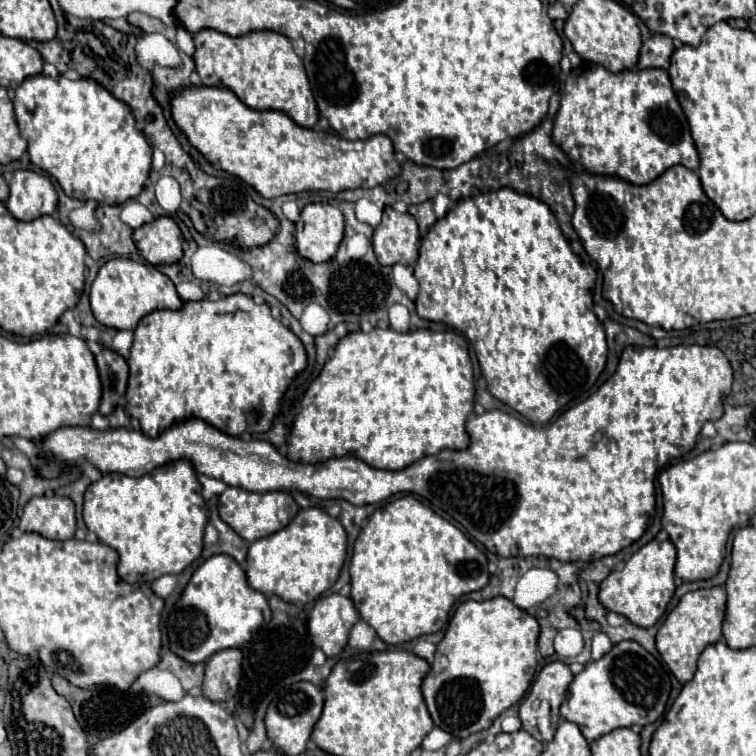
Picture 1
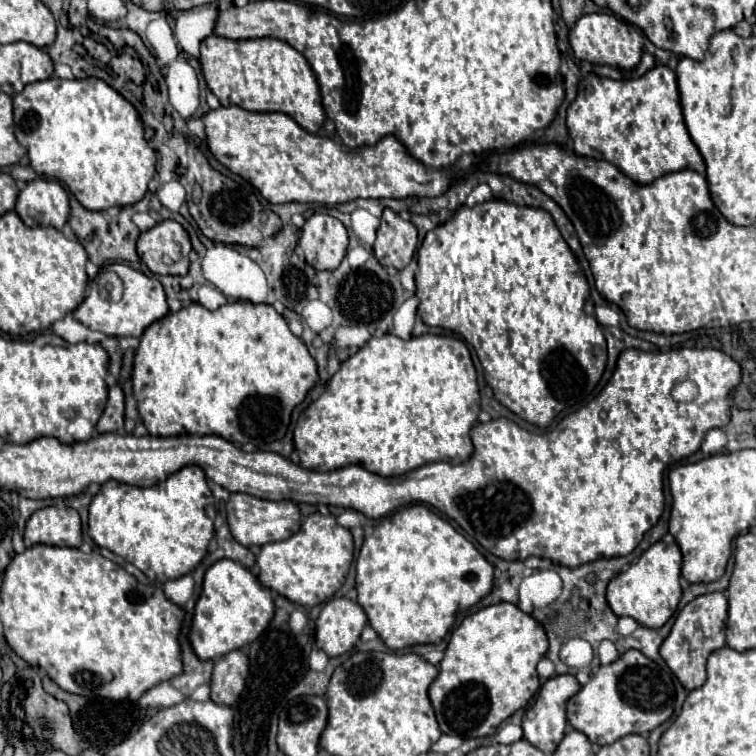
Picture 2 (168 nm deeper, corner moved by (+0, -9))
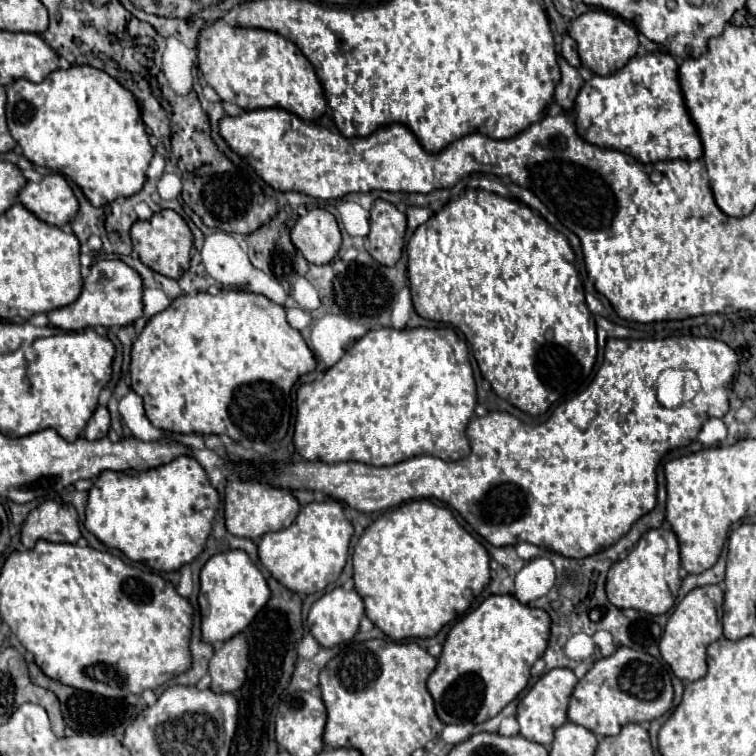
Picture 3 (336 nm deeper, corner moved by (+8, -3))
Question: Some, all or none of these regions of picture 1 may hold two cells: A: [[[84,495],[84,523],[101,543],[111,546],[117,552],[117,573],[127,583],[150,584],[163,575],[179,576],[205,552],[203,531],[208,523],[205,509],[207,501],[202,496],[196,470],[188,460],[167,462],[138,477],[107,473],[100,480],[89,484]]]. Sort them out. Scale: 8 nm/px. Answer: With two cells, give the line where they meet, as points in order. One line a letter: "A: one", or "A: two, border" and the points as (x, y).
A: one

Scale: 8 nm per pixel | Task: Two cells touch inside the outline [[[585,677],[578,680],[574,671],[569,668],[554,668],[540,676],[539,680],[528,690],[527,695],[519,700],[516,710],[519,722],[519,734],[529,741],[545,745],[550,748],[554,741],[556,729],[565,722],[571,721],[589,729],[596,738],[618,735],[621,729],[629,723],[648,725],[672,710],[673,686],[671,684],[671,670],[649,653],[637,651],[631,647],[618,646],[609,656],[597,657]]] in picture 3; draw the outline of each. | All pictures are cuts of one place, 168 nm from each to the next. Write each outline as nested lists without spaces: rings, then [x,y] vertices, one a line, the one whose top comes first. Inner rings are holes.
[[[618,646],[609,656],[597,657],[585,677],[578,680],[567,706],[568,721],[589,729],[596,738],[618,735],[621,729],[629,723],[648,725],[672,710],[673,686],[671,670],[649,653],[637,651],[631,647]]]
[[[554,668],[540,676],[539,680],[528,690],[527,695],[519,700],[516,710],[517,721],[519,722],[519,734],[529,741],[545,745],[550,748],[554,741],[556,729],[563,726],[568,720],[567,706],[571,694],[578,683],[574,671],[569,668]]]

